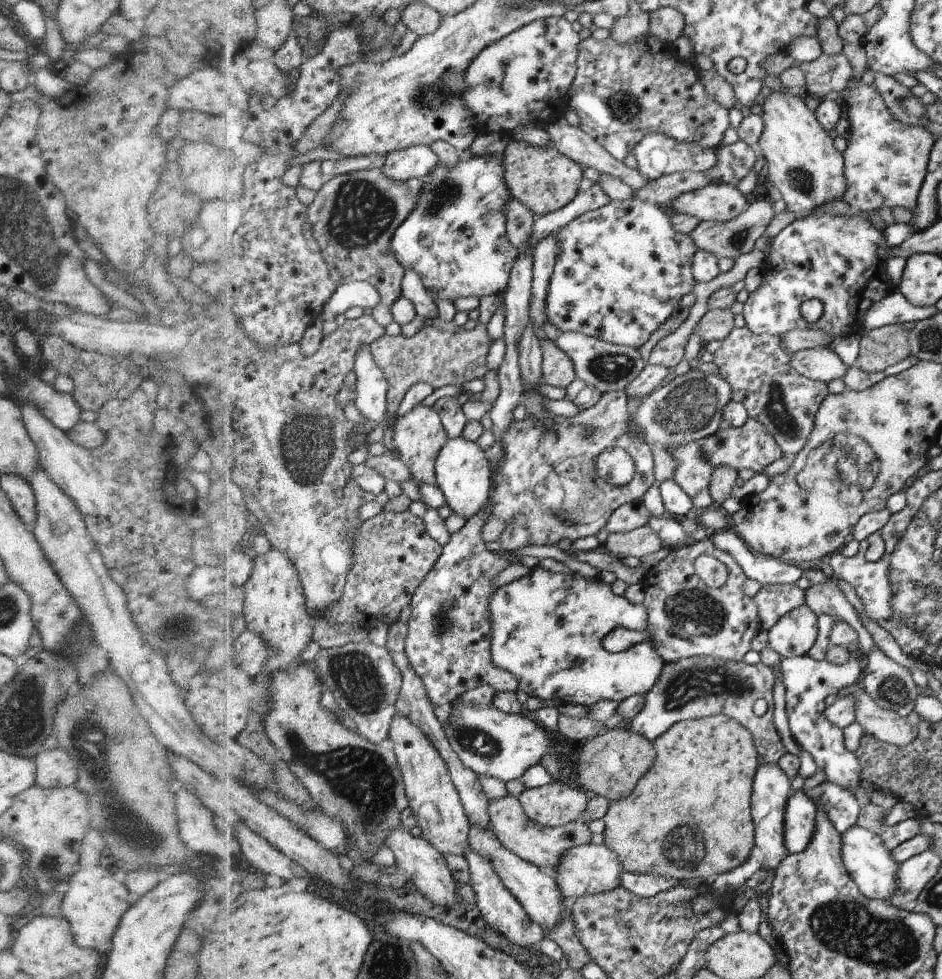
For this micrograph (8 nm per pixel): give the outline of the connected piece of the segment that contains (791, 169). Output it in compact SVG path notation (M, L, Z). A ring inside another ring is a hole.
M784 86L786 91L772 91L769 97L761 102L763 112L763 131L756 146L768 163L768 186L776 186L782 194L787 210L795 212L797 218L812 215L810 212L823 203L842 200L847 184L845 180L845 160L836 148L832 138L826 134L821 121L804 103L804 92Z

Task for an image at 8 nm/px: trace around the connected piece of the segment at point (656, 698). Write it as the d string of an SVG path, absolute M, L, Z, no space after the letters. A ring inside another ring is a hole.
M703 656L666 663L657 683L645 694L644 706L630 722L630 728L649 741L654 741L678 721L726 715L753 733L762 761L777 763L786 750L773 723L775 679L772 671L762 662L748 665L744 661L725 661ZM758 698L767 702L767 711L761 717L756 717L752 712L752 706Z

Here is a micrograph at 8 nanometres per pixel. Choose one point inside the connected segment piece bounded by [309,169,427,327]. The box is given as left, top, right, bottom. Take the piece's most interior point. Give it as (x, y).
(355, 216)

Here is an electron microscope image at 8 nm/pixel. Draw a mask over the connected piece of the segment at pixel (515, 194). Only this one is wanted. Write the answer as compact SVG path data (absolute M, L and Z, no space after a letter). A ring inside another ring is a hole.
M512 138L503 156L505 181L514 203L522 202L536 216L560 210L580 192L582 166L554 146L539 147Z

